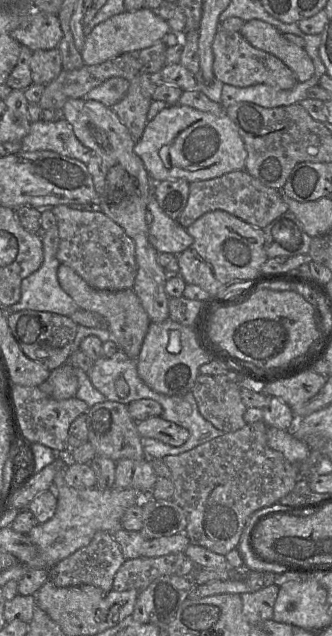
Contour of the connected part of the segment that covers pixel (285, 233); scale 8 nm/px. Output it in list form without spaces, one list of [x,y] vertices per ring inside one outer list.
[[[289,210],[263,228],[263,232],[267,258],[308,254],[312,237]]]

